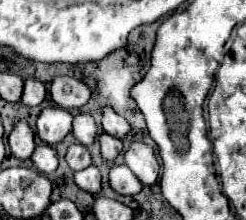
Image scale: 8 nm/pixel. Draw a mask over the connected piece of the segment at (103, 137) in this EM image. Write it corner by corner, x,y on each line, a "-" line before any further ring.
107,133
99,135
99,143
101,143
101,155
103,155
105,161
113,161
123,149
121,141
117,137
113,137
113,135
107,135

